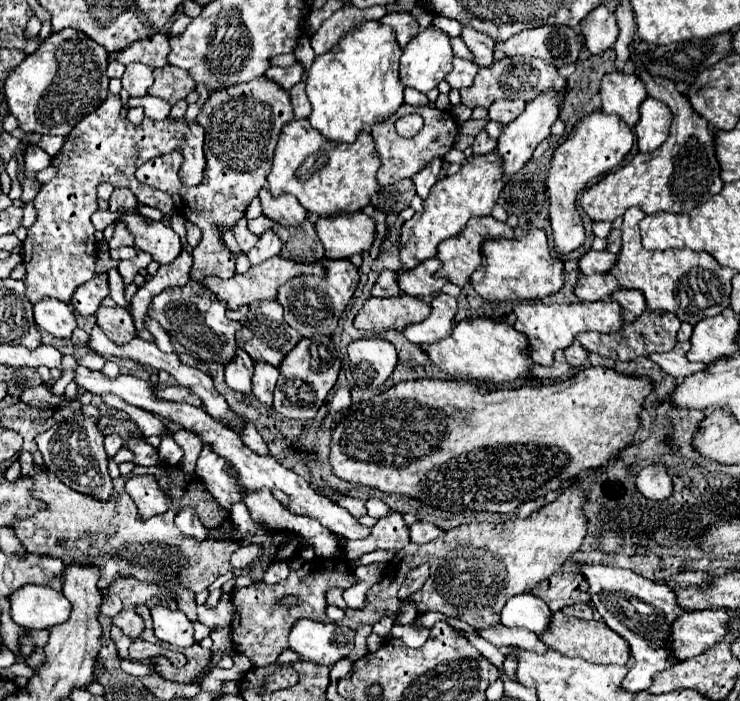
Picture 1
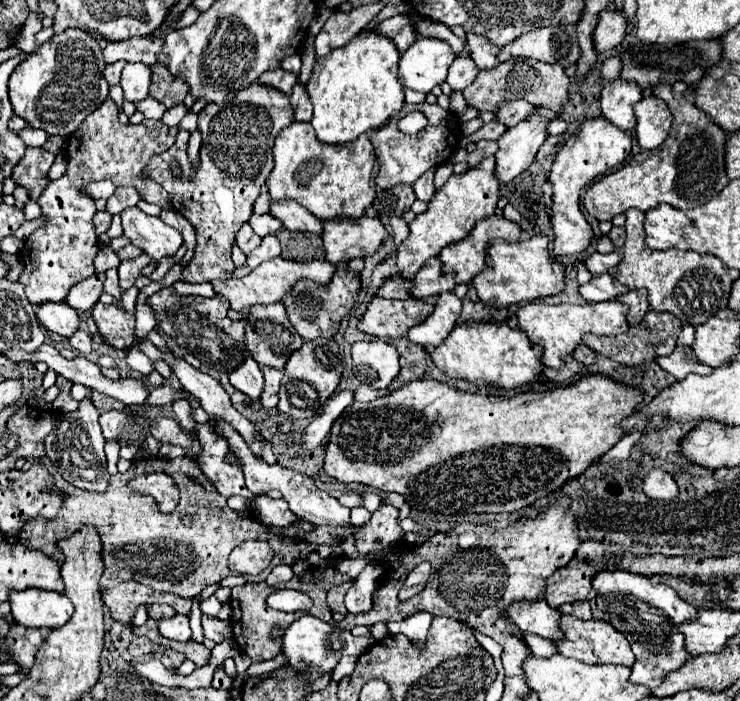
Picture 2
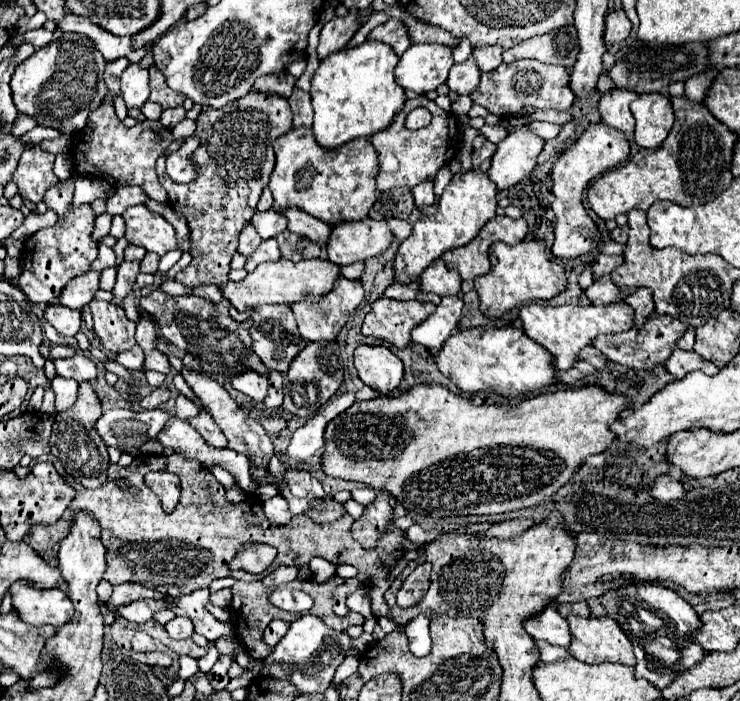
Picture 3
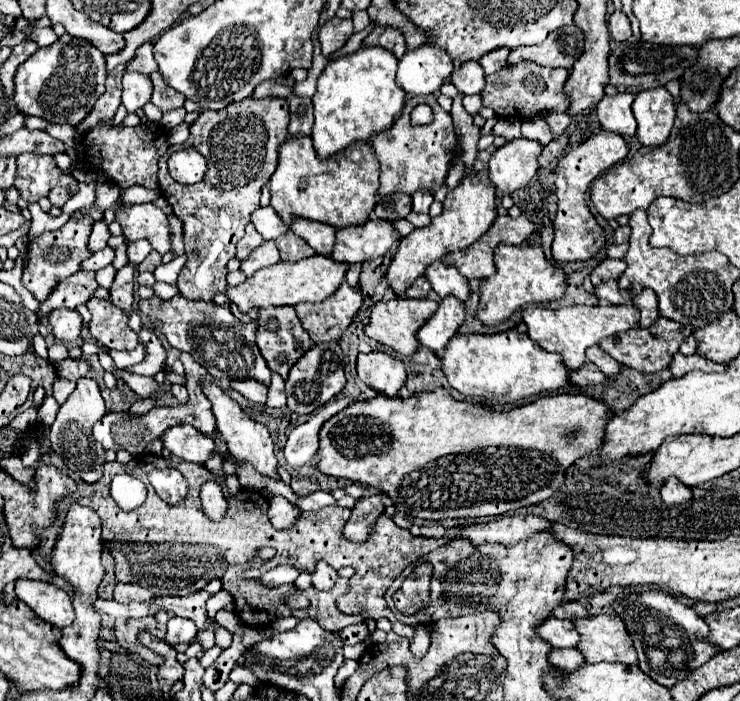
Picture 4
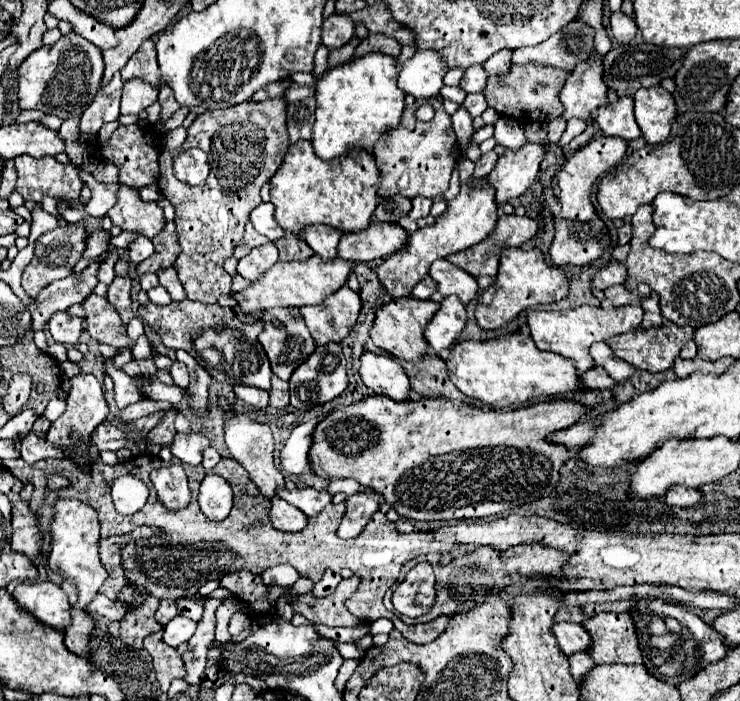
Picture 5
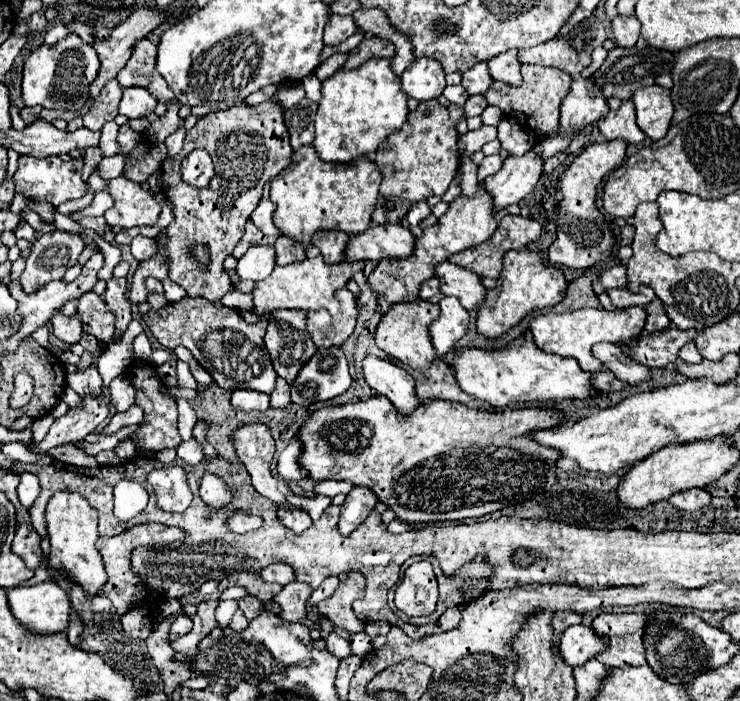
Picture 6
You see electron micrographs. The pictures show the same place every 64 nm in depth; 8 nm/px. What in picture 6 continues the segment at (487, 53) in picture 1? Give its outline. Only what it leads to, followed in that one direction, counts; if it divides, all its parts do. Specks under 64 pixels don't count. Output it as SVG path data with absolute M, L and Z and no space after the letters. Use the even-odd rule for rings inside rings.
M508 50L500 56L494 56L488 60L488 68L492 72L494 80L500 80L510 86L520 86L522 84L522 64L518 60L518 50Z

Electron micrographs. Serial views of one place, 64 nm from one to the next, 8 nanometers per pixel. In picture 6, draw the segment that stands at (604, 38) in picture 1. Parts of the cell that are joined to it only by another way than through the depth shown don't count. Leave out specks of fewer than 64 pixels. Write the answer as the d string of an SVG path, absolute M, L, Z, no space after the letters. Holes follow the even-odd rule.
M616 16L612 20L612 36L618 46L632 48L636 46L636 40L640 38L640 22L636 18Z

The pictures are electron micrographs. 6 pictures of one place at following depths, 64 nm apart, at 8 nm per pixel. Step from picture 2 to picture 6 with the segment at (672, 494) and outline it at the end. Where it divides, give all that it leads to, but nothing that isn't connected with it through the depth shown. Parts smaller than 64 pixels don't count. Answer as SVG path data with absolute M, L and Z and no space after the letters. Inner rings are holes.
M692 488L692 490L686 490L686 492L678 492L676 496L670 496L668 498L668 502L674 508L682 510L682 512L696 512L696 510L708 506L710 500L712 500L710 492L700 490L700 488Z

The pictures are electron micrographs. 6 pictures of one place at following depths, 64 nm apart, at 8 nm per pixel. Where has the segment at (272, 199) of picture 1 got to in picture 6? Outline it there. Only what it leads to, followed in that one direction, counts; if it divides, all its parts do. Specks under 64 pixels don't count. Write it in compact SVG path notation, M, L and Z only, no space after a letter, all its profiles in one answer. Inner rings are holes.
M320 232L320 236L316 236L316 240L312 242L322 252L326 264L340 264L340 262L346 262L344 250L348 240L350 236L344 232Z

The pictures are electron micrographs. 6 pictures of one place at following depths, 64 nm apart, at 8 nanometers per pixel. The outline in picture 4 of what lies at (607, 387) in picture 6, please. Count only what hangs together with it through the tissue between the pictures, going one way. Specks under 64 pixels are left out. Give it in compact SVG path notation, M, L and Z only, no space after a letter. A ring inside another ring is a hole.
M588 362L588 366L584 366L584 370L574 370L570 380L576 386L594 386L594 384L602 384L606 382L606 376L600 372L600 368L596 368L592 362Z

